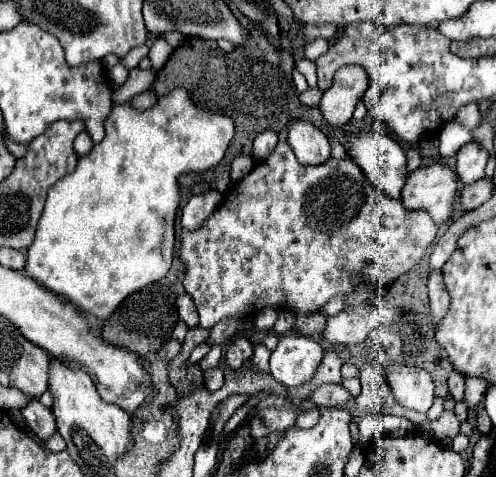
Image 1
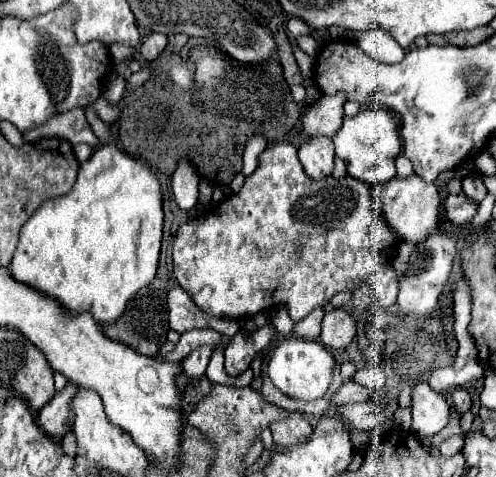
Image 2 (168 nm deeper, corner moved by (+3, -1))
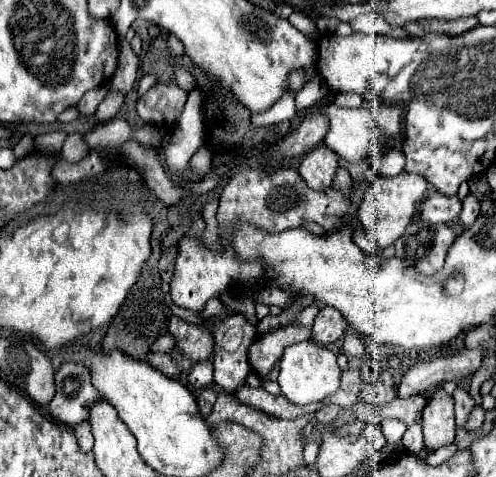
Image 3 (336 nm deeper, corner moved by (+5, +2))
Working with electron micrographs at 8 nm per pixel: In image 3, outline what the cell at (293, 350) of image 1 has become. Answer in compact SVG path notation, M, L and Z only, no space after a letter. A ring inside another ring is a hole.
M309 341L295 343L285 349L281 359L281 371L279 371L279 385L283 395L295 403L295 405L309 405L317 403L325 397L331 397L339 389L341 381L341 369L337 365L337 357L327 347Z

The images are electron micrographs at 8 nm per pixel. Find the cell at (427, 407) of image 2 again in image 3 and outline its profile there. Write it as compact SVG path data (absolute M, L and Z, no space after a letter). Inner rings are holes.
M443 389L433 393L431 403L423 411L423 449L435 451L455 441L453 397Z

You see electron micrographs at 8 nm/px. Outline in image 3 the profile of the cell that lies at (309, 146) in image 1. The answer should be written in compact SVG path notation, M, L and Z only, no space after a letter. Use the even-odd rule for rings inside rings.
M315 147L309 151L299 165L299 173L305 183L315 191L325 191L333 185L333 177L339 169L337 155L329 147Z

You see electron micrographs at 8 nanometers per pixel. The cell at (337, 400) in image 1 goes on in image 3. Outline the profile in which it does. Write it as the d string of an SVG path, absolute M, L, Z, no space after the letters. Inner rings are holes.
M375 379L373 383L365 385L361 395L359 395L359 401L371 403L371 405L377 405L377 407L381 407L381 405L393 401L393 399L397 399L397 389L395 387L385 387L381 383L381 379Z

